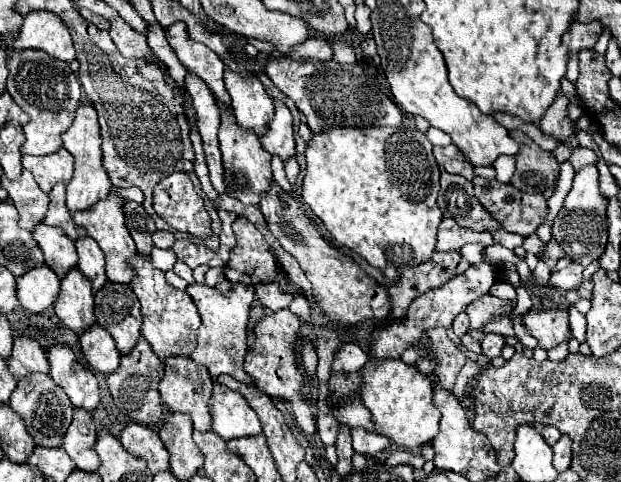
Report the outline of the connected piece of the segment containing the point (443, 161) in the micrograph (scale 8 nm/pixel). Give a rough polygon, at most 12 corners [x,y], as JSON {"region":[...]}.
{"region":[[454,145],[434,147],[438,165],[452,175],[474,179],[474,167]]}

